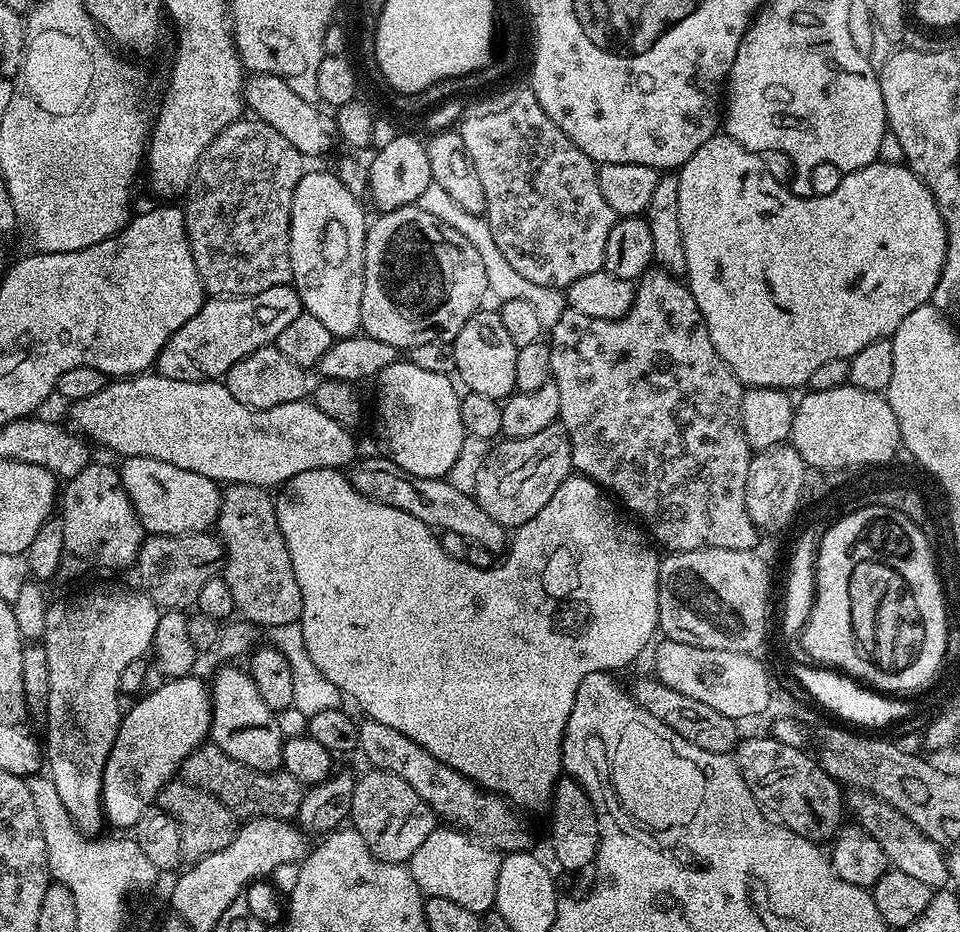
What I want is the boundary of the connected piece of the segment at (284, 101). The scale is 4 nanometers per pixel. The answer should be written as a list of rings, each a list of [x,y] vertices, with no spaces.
[[[261,71],[259,74],[252,74],[247,77],[246,83],[242,89],[242,100],[253,117],[265,120],[278,134],[282,134],[290,142],[290,146],[297,148],[306,158],[312,156],[324,156],[332,147],[337,147],[338,137],[336,135],[336,121],[327,111],[321,110],[316,104],[306,102],[306,98],[298,98],[294,90],[290,90],[287,80],[282,76],[266,74]]]

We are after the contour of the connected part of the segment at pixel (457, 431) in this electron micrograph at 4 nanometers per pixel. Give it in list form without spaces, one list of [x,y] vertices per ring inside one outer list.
[[[398,358],[374,377],[376,384],[376,416],[380,425],[376,432],[380,435],[380,444],[388,459],[393,460],[402,470],[410,474],[418,474],[418,478],[434,478],[439,480],[447,477],[450,466],[458,459],[458,450],[462,450],[462,442],[466,435],[462,426],[460,413],[461,393],[456,392],[457,385],[452,385],[451,375],[433,374],[431,370],[421,370],[414,366],[411,359]]]

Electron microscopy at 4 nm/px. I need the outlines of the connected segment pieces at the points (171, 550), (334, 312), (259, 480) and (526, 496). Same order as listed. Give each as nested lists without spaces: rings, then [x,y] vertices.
[[[211,531],[191,532],[185,536],[145,535],[136,555],[134,572],[140,575],[139,587],[161,610],[188,610],[195,605],[202,585],[221,571],[224,546]]]
[[[305,171],[304,177],[294,190],[292,221],[290,222],[290,266],[292,284],[304,303],[304,311],[314,314],[318,322],[326,325],[326,330],[334,338],[355,336],[360,332],[362,322],[362,286],[364,285],[364,239],[368,233],[369,221],[364,220],[361,201],[346,190],[335,171]]]
[[[137,374],[131,378],[116,378],[105,383],[104,388],[98,394],[94,394],[94,398],[77,400],[71,405],[71,408],[73,424],[71,424],[71,427],[85,437],[91,438],[93,436],[102,447],[117,452],[120,458],[130,456],[156,458],[162,462],[170,462],[170,466],[182,466],[182,470],[202,474],[206,478],[223,482],[225,485],[256,484],[259,488],[272,490],[283,485],[285,480],[294,478],[294,474],[302,474],[306,470],[314,470],[315,468],[347,469],[358,456],[358,453],[356,453],[356,440],[348,433],[351,431],[345,425],[339,424],[334,418],[330,418],[330,414],[322,411],[311,399],[305,398],[298,402],[282,402],[282,406],[270,406],[269,408],[251,408],[242,402],[238,402],[238,398],[234,398],[234,394],[230,394],[227,386],[215,380],[175,380],[174,378],[166,378],[155,374]]]
[[[556,426],[542,430],[538,434],[530,434],[530,438],[505,439],[503,443],[497,443],[484,457],[478,470],[474,495],[482,510],[486,510],[486,514],[490,514],[494,522],[498,522],[505,530],[515,530],[521,524],[530,522],[534,514],[538,514],[538,510],[542,510],[542,506],[550,502],[554,490],[558,490],[558,486],[562,486],[564,479],[573,471],[572,451],[568,436]]]

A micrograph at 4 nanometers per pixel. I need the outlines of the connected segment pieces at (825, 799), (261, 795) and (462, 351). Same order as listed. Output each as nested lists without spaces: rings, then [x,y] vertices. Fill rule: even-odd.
[[[770,734],[752,736],[749,740],[741,739],[734,749],[734,759],[740,767],[744,785],[754,794],[765,813],[771,814],[785,828],[807,840],[817,842],[831,841],[832,837],[840,831],[842,821],[846,816],[846,800],[840,791],[841,785],[815,759],[807,756],[804,748],[786,746],[786,742],[778,742]]]
[[[211,742],[201,744],[184,759],[178,776],[185,784],[206,790],[206,794],[218,798],[218,802],[222,802],[222,806],[226,806],[226,810],[230,810],[237,818],[265,816],[275,820],[295,821],[306,791],[305,785],[288,772],[259,772],[250,766],[242,766],[242,762],[234,762],[226,750]]]
[[[481,310],[475,312],[470,319],[458,330],[452,341],[452,353],[456,363],[455,375],[460,376],[459,383],[469,392],[486,394],[486,398],[503,401],[516,392],[514,382],[514,358],[516,347],[510,342],[510,334],[506,326],[502,326],[499,311]]]

